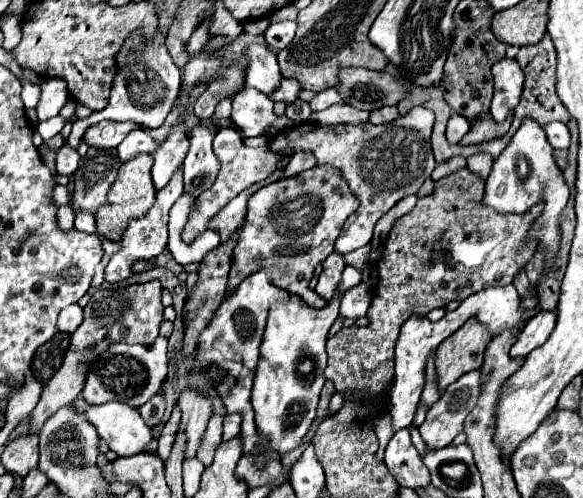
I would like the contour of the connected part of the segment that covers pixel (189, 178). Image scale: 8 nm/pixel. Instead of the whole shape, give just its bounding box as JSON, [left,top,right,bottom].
[184,123,220,197]

